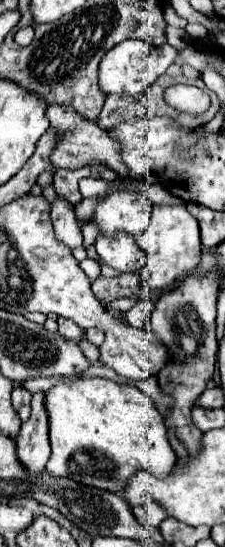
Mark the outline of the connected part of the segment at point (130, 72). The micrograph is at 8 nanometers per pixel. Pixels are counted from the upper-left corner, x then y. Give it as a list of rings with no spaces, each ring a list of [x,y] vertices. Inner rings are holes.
[[[126,39],[124,43],[118,43],[112,47],[104,59],[100,61],[98,71],[98,87],[104,95],[140,95],[144,93],[176,59],[176,49],[168,43],[164,45],[148,45],[138,39]]]

